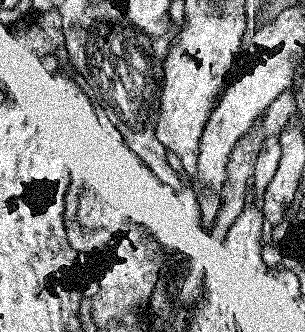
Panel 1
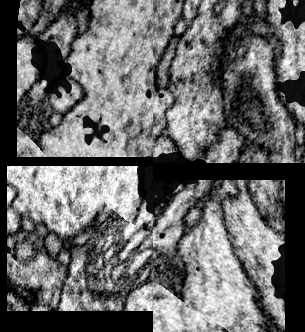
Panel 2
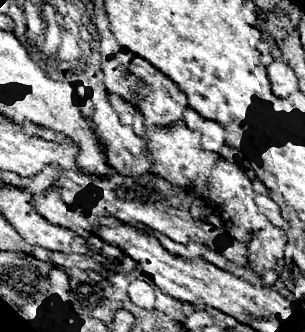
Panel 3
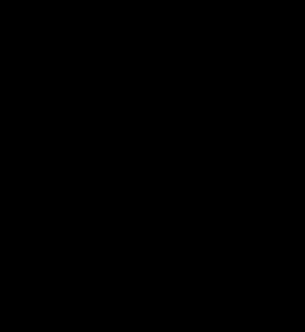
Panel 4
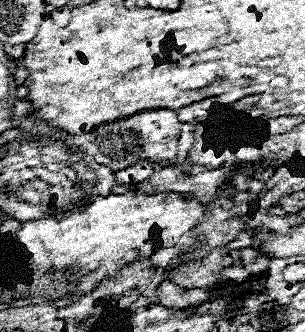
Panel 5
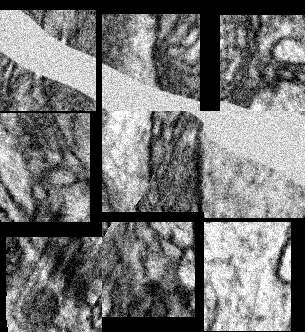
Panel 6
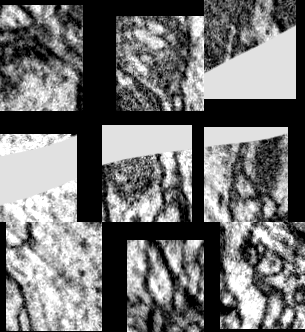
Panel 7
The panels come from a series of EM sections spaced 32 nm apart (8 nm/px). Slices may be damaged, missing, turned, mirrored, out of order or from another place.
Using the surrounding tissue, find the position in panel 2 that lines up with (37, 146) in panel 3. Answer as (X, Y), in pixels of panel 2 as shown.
(258, 246)

